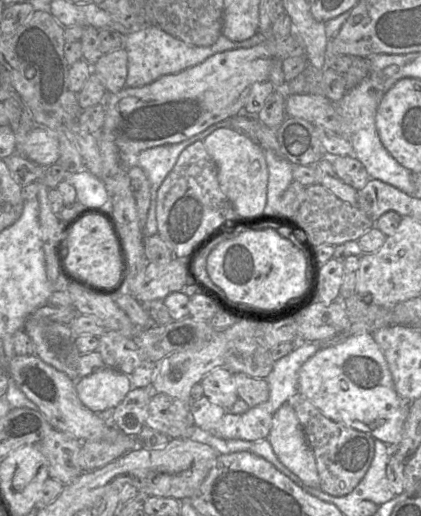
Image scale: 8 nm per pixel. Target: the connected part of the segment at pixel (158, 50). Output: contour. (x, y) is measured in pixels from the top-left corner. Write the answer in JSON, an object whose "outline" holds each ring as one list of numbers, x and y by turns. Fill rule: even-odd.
{"outline":[[155,24,137,26,124,36,124,48,128,56,126,86,145,86,161,76,175,74,198,65,214,54,238,48,250,48,266,39,267,34,260,31,257,31,251,38,240,42,231,41,221,34,219,39,210,46,193,46,171,36]]}

